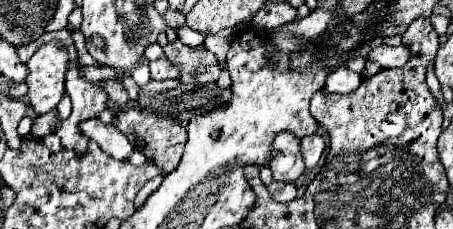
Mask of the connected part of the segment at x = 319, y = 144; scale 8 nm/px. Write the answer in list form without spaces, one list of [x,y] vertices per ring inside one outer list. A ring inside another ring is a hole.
[[[319,134],[301,138],[301,156],[303,156],[307,168],[315,168],[323,150],[325,150],[325,140]]]

